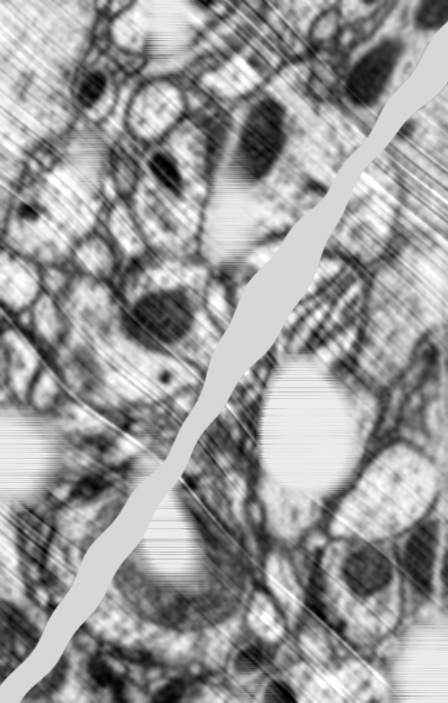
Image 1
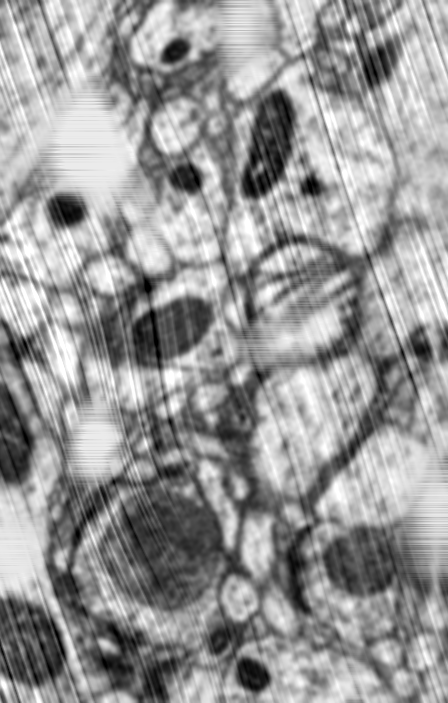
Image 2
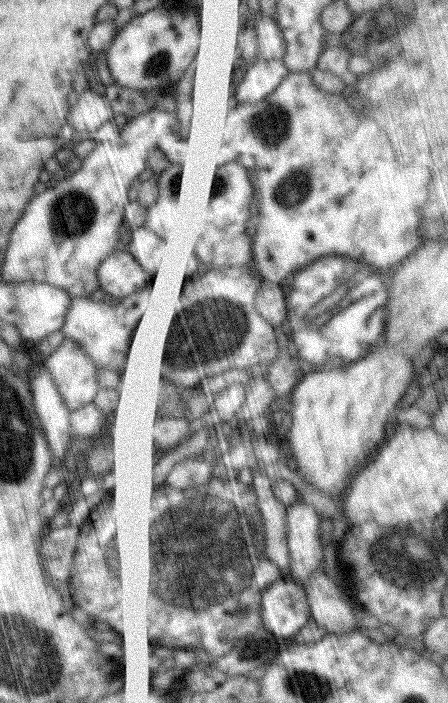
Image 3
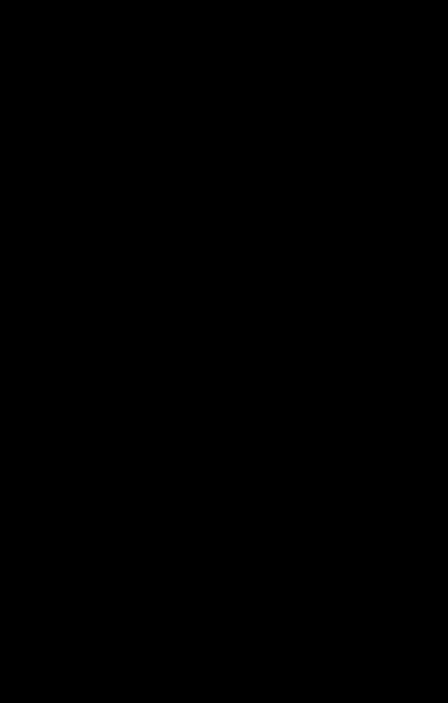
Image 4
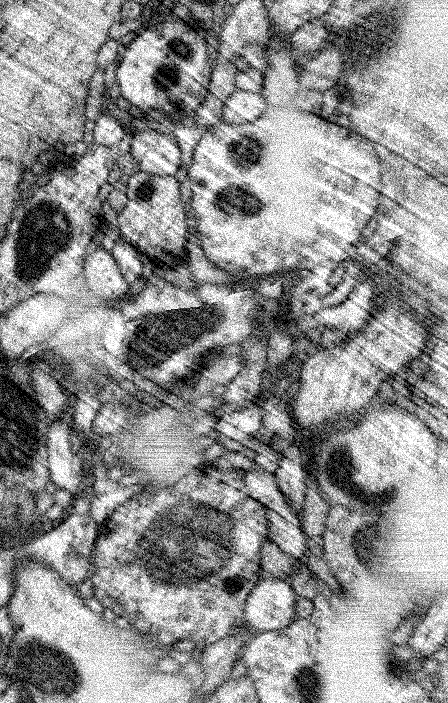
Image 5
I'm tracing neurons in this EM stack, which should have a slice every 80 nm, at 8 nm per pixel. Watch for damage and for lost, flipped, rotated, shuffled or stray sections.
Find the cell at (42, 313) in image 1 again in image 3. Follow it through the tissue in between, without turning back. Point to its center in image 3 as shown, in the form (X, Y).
(77, 382)

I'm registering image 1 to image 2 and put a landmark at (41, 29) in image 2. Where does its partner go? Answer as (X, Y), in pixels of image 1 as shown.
(23, 10)

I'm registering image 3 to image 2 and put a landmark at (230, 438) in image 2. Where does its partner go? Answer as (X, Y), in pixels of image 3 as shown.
(277, 444)

